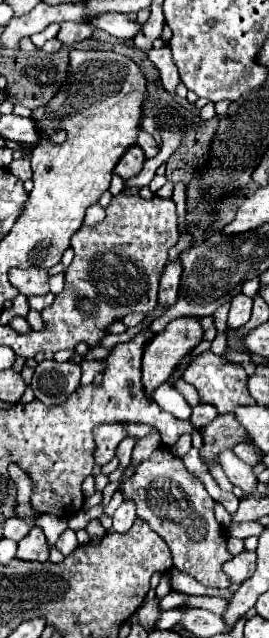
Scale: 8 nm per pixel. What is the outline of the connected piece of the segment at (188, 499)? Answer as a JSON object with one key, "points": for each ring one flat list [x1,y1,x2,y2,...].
{"points":[[158,447,146,461,136,465,134,475,126,483,122,483,120,493,124,499,130,499,136,503,138,517,144,519,150,525,150,529,154,529,168,543,172,559,174,559,174,567,178,571,192,575,196,581,208,587,230,587,232,585,232,581,222,573,222,565,232,555,226,547,226,533,214,517,214,499,208,495,204,483,184,467,182,459,176,459,166,447]]}

